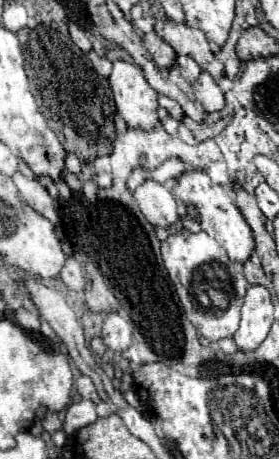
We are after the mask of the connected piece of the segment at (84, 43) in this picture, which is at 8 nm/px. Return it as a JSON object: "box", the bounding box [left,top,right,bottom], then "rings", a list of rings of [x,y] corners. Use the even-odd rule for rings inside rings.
{"box":[69,22,93,54],"rings":[[[69,22],[69,34],[71,34],[71,38],[73,38],[73,42],[87,54],[91,48],[93,48],[93,44],[91,44],[91,40],[87,38],[87,34],[77,26],[77,24],[73,24],[73,22]]]}

